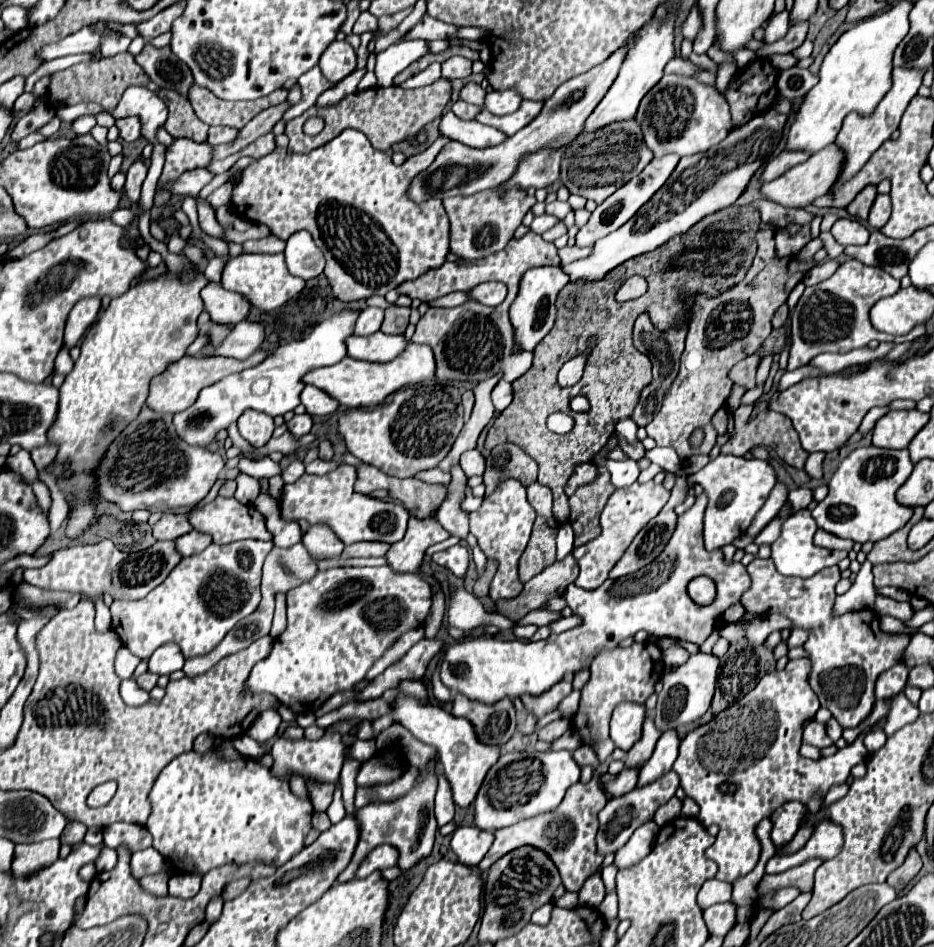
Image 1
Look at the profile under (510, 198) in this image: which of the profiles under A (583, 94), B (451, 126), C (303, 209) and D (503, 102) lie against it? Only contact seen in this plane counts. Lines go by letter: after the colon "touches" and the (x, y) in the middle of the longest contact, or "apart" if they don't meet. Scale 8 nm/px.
A: touches (469, 195)
B: apart
C: touches (449, 223)
D: apart

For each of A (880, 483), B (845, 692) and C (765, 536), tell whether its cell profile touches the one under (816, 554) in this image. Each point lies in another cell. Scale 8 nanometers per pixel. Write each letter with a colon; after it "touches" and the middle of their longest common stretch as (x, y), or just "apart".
A: touches (814, 519)
B: touches (795, 575)
C: touches (781, 528)

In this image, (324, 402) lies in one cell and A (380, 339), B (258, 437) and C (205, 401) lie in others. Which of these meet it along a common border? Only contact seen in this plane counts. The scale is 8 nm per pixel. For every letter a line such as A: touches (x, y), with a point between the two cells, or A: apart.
A: apart
B: apart
C: touches (300, 393)

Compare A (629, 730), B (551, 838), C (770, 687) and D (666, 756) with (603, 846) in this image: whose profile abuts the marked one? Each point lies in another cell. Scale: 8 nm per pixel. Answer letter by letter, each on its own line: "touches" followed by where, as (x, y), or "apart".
A: apart
B: touches (597, 831)
C: touches (677, 774)
D: touches (654, 780)

